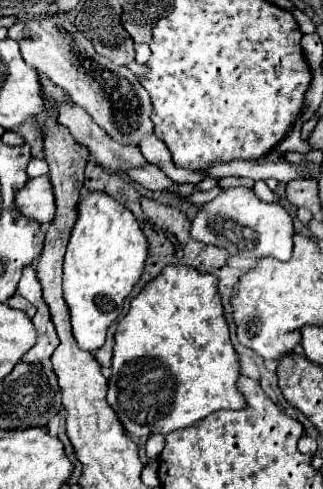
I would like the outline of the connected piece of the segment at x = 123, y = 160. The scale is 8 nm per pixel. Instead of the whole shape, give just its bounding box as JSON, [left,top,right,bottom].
[56,100,146,172]

